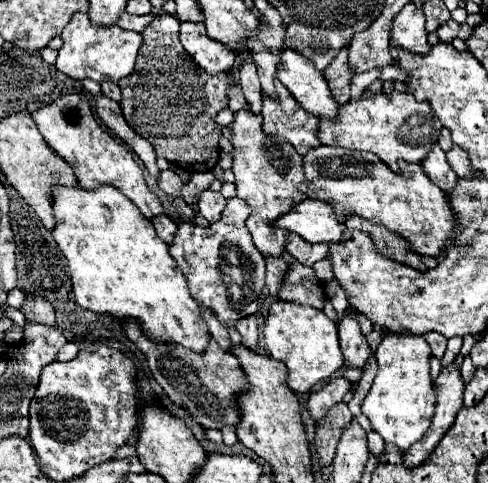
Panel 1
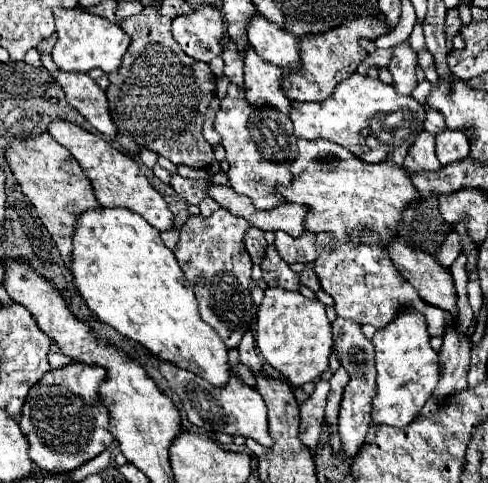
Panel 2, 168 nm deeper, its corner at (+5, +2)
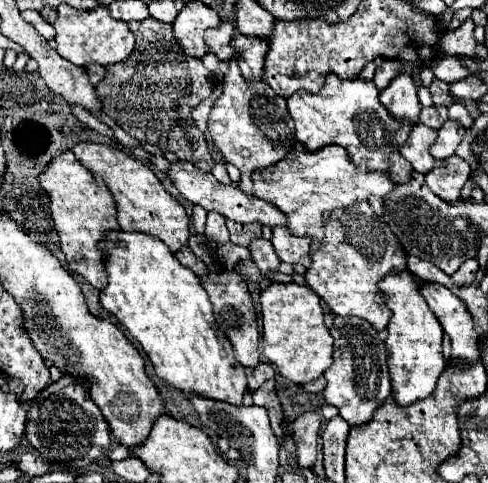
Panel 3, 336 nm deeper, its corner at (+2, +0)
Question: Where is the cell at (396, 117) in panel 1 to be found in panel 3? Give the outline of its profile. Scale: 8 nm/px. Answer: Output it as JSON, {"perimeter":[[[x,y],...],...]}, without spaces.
{"perimeter":[[[336,74],[326,76],[326,84],[318,94],[298,90],[294,96],[290,96],[288,112],[296,124],[296,138],[308,150],[338,144],[348,150],[354,164],[366,164],[370,170],[386,170],[390,164],[388,156],[404,146],[414,126],[414,122],[400,120],[386,110],[372,80],[342,80]]]}

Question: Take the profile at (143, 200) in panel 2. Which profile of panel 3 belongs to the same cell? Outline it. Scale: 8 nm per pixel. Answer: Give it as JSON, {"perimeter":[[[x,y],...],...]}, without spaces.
{"perimeter":[[[78,142],[74,144],[72,152],[76,158],[96,176],[100,176],[108,190],[112,192],[112,198],[116,202],[116,214],[118,224],[122,230],[142,230],[148,234],[154,234],[160,238],[166,246],[170,246],[172,252],[180,250],[188,244],[190,238],[190,224],[184,208],[164,190],[156,174],[150,170],[148,164],[140,162],[138,158],[126,154],[124,150],[118,150],[108,144],[92,144],[92,142]]]}

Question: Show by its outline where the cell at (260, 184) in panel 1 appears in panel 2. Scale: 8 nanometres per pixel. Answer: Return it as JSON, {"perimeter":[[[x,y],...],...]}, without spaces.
{"perimeter":[[[229,84],[227,96],[219,102],[219,110],[215,114],[213,128],[221,136],[221,146],[227,152],[227,160],[231,164],[229,184],[235,192],[245,194],[251,202],[263,210],[283,204],[277,186],[287,186],[291,182],[291,158],[295,158],[297,138],[293,136],[293,126],[289,116],[279,114],[279,110],[271,110],[271,106],[251,106],[247,98],[243,98],[243,88]]]}

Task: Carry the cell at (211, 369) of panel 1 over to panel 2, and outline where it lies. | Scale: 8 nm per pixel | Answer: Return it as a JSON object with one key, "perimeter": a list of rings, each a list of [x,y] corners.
{"perimeter":[[[161,362],[161,374],[167,378],[169,386],[177,392],[183,410],[187,412],[187,418],[191,424],[195,424],[199,430],[207,432],[225,432],[231,436],[243,436],[253,438],[265,448],[273,446],[273,440],[269,436],[267,428],[267,408],[259,392],[249,388],[247,384],[239,382],[235,376],[231,376],[229,384],[225,388],[213,388],[209,382],[201,380],[197,374],[191,374],[187,370],[181,370],[169,362]]]}

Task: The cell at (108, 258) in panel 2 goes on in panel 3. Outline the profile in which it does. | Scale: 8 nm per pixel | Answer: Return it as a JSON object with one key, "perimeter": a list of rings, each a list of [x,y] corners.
{"perimeter":[[[112,230],[106,232],[98,248],[102,252],[102,266],[108,276],[108,284],[98,294],[100,304],[142,344],[150,362],[154,364],[156,374],[184,394],[200,394],[204,398],[222,400],[234,406],[242,404],[242,396],[246,392],[244,366],[234,360],[230,340],[226,340],[224,332],[214,324],[212,304],[198,276],[182,266],[162,240],[146,232]]]}

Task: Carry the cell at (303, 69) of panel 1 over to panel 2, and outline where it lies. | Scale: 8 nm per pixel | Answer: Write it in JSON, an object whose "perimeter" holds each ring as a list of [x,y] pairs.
{"perimeter":[[[255,12],[247,24],[247,38],[253,50],[267,62],[279,68],[295,68],[299,60],[297,38],[281,26],[269,22],[263,14]]]}

